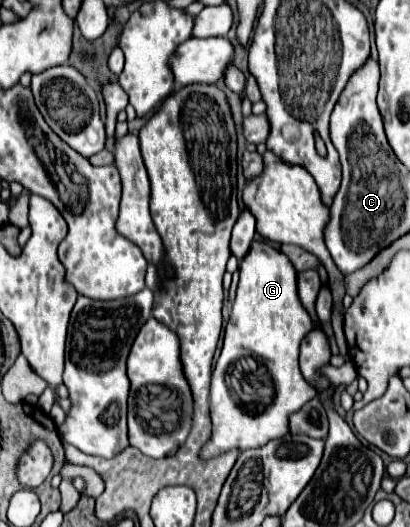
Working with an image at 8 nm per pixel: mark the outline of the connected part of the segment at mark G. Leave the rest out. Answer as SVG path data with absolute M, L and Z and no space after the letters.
M255 241L239 265L241 279L233 301L231 317L225 327L225 341L221 355L215 363L210 387L210 415L212 432L209 443L203 447L203 459L221 455L227 449L263 447L275 437L287 435L287 415L299 411L303 403L313 399L317 391L303 379L299 371L299 345L301 339L311 331L313 323L307 309L299 303L295 291L295 269L287 263L287 257L273 249L265 241Z

